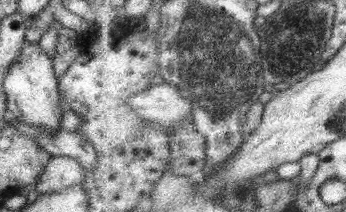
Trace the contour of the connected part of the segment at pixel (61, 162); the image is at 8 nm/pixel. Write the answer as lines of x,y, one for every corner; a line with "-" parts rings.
52,157
44,170
38,175
39,183
36,184
37,195
52,193
65,189
84,180
84,169
76,159
69,157

